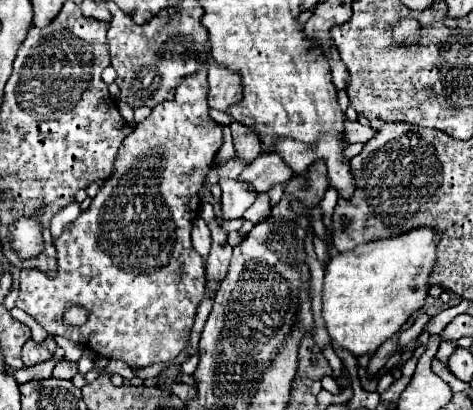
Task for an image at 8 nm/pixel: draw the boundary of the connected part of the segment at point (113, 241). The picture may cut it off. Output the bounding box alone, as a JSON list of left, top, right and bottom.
[17,54,223,368]

